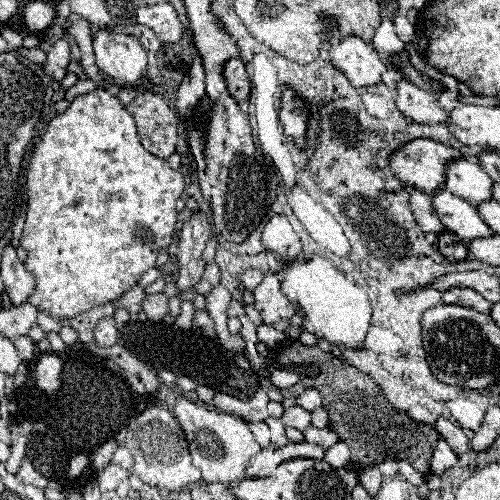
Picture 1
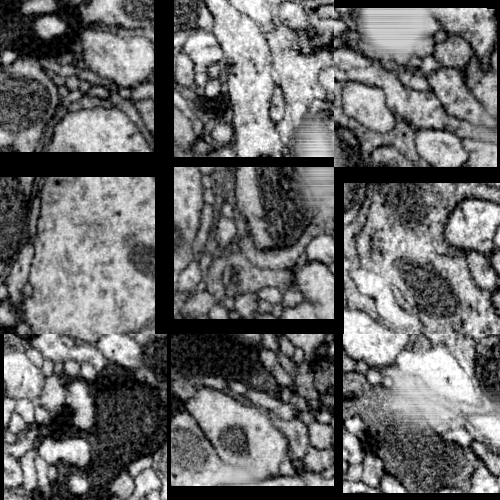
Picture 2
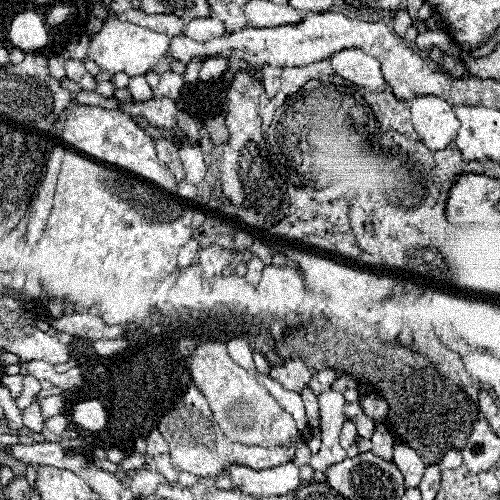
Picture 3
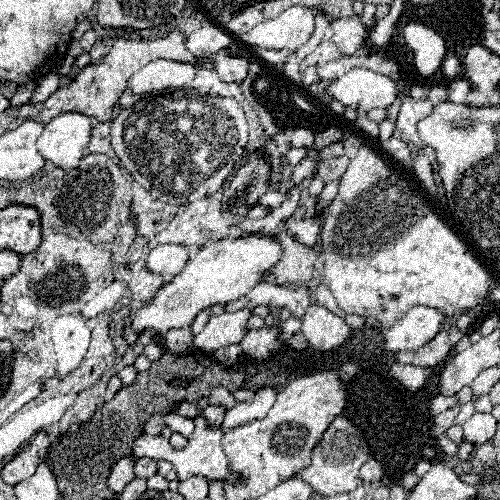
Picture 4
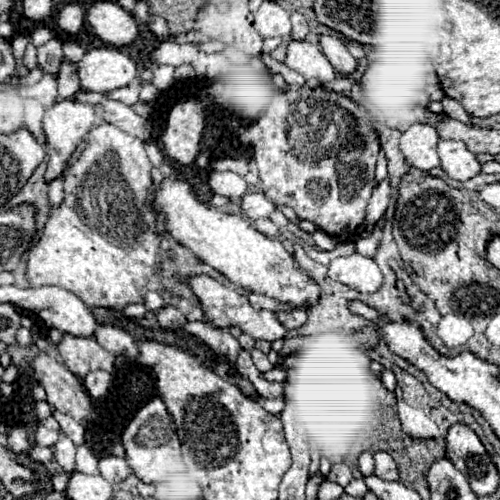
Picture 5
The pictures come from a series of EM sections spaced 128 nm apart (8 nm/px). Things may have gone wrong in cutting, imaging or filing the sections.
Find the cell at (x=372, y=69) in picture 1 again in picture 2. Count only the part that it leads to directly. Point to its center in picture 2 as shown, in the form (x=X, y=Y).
(x=366, y=103)

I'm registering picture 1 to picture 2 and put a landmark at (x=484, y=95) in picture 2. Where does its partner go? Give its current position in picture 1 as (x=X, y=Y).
(x=461, y=53)

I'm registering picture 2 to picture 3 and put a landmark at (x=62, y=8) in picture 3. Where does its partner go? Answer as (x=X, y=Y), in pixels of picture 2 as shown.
(x=57, y=17)

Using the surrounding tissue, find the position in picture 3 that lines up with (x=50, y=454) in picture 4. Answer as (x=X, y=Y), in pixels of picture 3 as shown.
(x=471, y=408)

